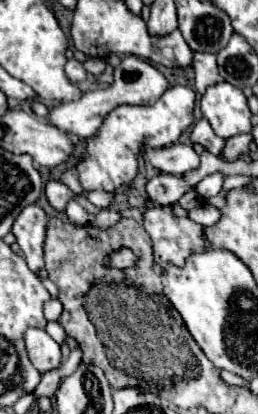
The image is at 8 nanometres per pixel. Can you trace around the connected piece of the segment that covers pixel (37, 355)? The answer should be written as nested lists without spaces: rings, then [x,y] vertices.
[[[28,328],[24,332],[24,340],[26,340],[28,358],[40,370],[40,374],[60,366],[60,344],[54,342],[46,334],[46,330],[42,330],[42,328]]]

